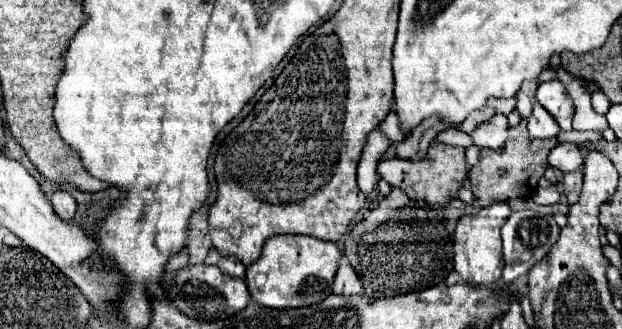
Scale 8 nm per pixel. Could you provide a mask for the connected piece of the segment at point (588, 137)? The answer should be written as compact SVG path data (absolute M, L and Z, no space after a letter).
M561 130L557 138L558 143L569 142L583 145L586 142L595 142L602 139L602 135L593 131Z

